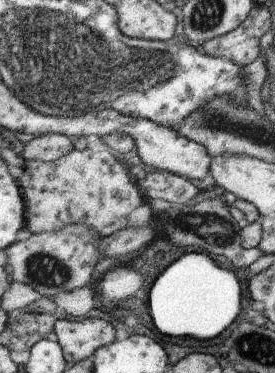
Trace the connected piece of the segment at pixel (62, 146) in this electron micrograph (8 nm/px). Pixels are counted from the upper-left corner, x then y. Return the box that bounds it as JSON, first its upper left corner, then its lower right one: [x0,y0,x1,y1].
[24,133,75,162]

